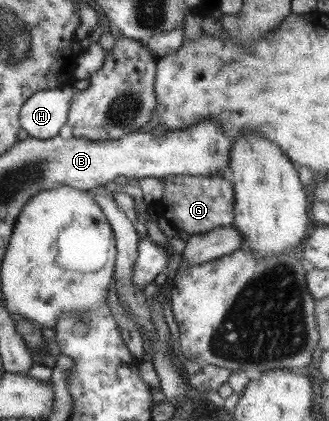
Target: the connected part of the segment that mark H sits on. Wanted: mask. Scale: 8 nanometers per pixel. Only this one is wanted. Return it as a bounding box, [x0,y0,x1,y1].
[19,86,72,140]

